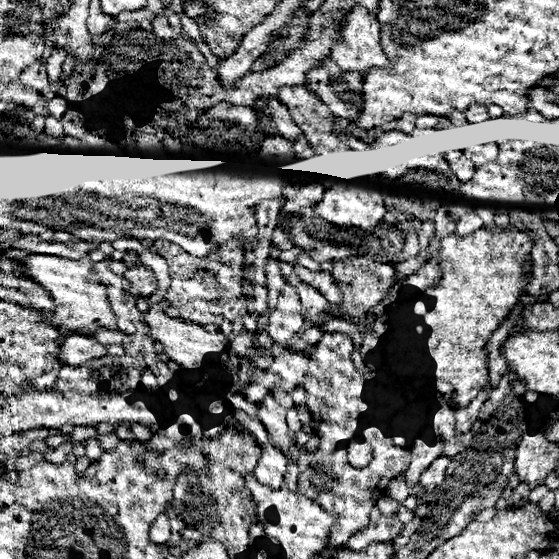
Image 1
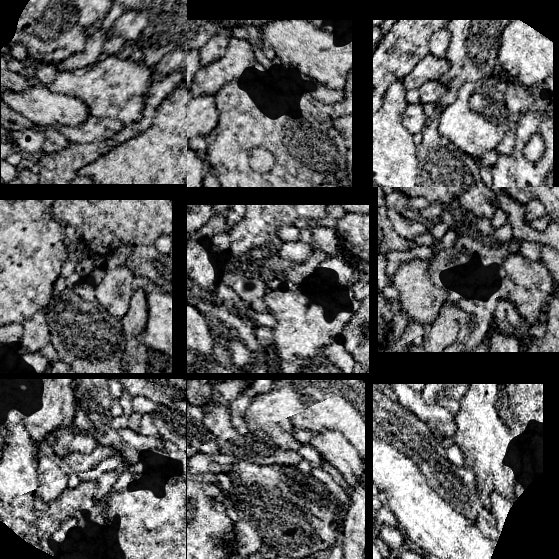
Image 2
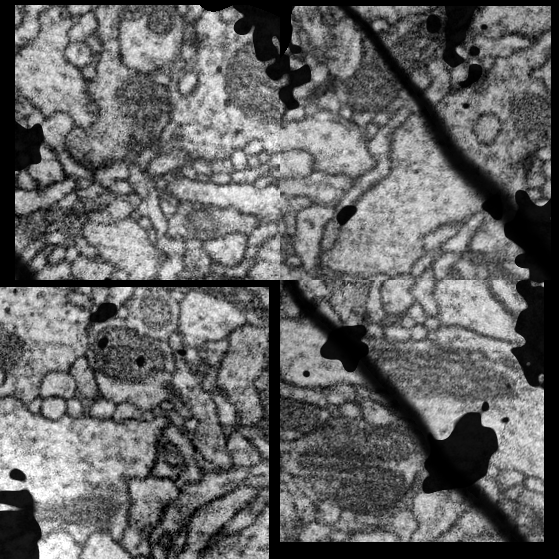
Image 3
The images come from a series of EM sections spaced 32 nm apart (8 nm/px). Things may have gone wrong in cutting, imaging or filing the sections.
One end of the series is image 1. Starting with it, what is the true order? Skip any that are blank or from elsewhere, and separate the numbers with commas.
1, 3, 2

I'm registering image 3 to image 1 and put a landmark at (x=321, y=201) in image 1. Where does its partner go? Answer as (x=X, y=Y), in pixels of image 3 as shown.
(x=237, y=325)

